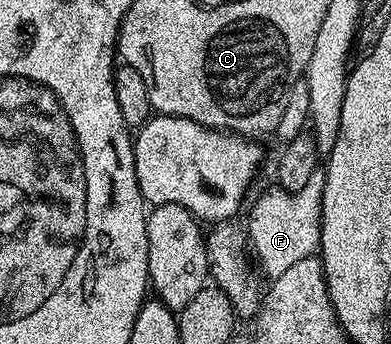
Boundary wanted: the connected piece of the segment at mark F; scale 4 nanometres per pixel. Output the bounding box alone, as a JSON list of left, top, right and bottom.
[245,172,324,277]

